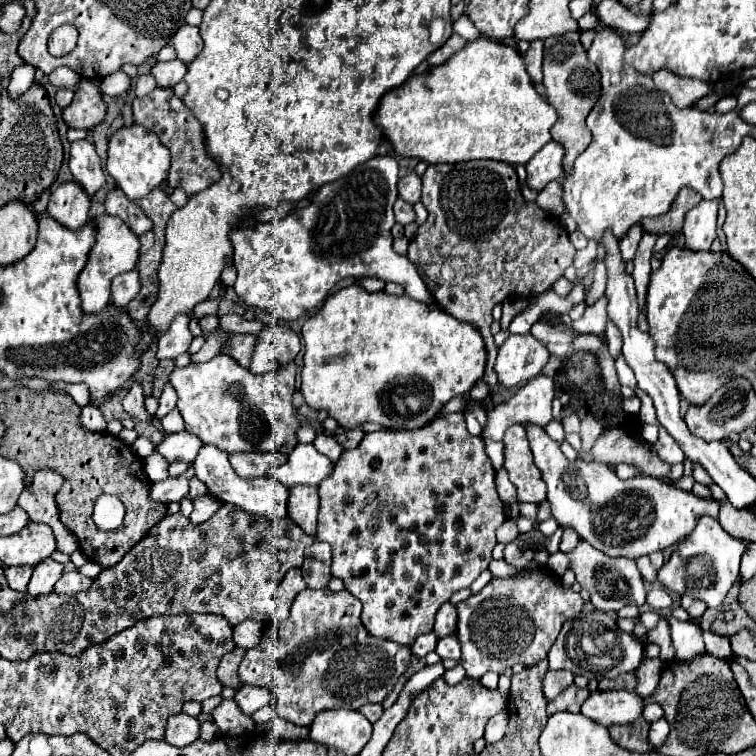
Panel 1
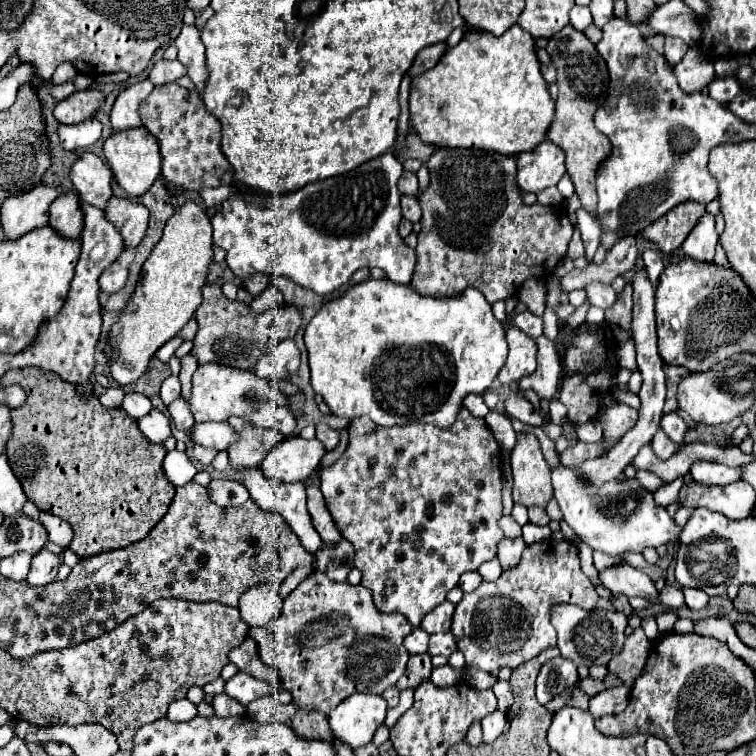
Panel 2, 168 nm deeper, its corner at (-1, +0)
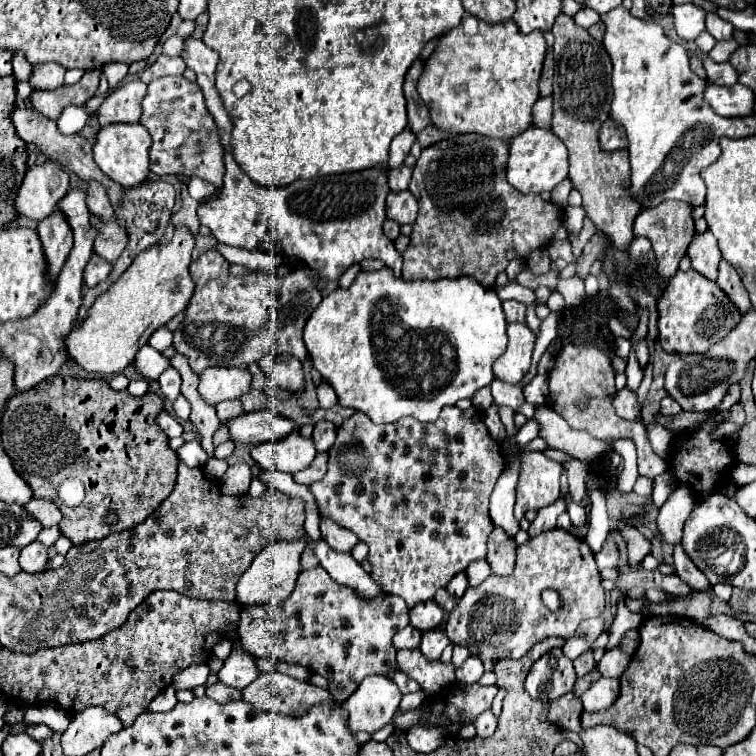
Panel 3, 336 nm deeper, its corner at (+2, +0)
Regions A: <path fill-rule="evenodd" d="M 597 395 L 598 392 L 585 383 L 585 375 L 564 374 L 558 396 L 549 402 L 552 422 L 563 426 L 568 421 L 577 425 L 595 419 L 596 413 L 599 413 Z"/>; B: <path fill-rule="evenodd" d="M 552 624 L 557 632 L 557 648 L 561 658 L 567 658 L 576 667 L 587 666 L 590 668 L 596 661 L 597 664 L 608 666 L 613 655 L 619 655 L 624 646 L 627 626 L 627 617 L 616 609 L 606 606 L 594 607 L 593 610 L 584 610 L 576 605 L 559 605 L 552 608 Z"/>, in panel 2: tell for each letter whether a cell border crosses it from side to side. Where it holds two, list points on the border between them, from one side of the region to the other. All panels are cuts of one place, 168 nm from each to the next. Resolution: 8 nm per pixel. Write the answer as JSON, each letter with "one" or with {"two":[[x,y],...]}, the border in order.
{"A":{"two":[[556,397],[566,409],[567,421]]},"B":"one"}

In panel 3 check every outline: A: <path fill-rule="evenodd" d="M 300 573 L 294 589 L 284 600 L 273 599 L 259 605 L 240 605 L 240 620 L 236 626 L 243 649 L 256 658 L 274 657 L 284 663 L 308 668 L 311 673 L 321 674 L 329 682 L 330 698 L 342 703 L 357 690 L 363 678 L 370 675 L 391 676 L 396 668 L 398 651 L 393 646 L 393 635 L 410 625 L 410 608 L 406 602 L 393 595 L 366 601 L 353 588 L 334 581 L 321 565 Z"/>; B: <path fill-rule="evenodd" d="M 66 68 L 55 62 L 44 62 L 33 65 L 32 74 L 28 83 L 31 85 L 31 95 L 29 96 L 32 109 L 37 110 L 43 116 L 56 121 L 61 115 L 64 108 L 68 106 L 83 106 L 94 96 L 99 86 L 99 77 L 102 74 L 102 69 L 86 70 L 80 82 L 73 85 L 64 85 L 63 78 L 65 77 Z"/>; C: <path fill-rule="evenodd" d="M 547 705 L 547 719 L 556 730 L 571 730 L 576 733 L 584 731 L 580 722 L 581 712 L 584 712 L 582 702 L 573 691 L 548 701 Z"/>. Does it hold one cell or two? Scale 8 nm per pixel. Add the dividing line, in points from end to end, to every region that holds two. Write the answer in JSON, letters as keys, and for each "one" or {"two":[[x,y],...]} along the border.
{"A":"one","B":{"two":[[63,85],[50,90],[32,89]]},"C":"one"}

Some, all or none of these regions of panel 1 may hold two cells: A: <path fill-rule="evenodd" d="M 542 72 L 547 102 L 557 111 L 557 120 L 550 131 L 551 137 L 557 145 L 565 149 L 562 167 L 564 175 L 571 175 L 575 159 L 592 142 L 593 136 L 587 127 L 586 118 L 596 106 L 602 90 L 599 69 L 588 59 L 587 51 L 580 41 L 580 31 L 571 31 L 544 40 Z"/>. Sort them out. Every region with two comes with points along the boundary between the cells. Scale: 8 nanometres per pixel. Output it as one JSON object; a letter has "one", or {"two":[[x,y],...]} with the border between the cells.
{"A":"one"}

